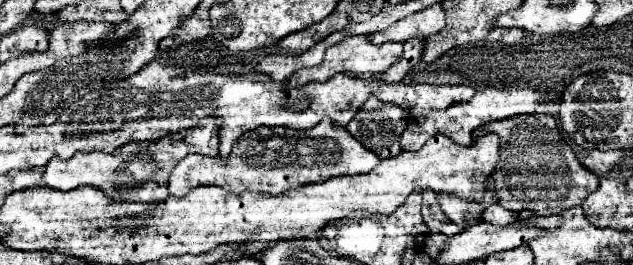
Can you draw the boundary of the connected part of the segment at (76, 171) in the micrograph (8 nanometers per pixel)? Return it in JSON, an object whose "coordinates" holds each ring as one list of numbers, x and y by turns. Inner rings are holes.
{"coordinates":[[202,118,194,128,184,132,168,134,158,142,130,142,112,154,106,152,78,152,70,160,60,160,54,156,46,166,44,180,50,188,72,190,82,184,92,184,100,188,112,200,132,200,132,202,154,202,160,196,168,196,168,174,184,156,188,154,218,154,218,128,216,118]]}

